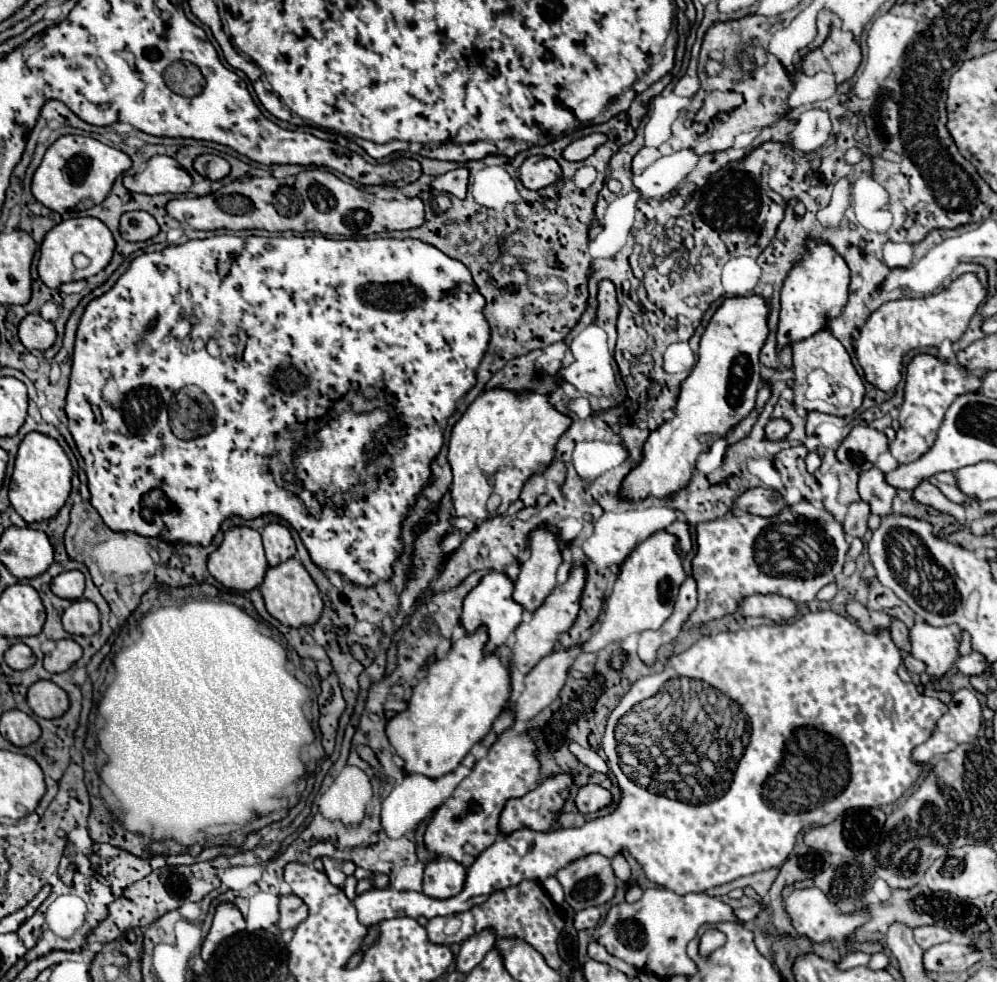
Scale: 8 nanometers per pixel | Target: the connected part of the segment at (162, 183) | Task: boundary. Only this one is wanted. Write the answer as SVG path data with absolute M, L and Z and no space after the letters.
M153 156L145 170L135 176L123 176L123 186L141 194L185 194L193 178L169 156Z

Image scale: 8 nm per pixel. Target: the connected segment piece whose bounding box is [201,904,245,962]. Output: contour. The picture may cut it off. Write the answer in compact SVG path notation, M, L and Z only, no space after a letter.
M219 904L215 918L213 918L213 926L211 926L211 930L203 942L203 950L201 950L203 962L211 960L215 948L219 948L219 944L227 936L233 936L235 932L243 932L243 930L245 930L243 914L233 904Z

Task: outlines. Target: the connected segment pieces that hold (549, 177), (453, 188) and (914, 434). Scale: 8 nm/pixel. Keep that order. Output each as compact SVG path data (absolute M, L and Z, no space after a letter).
M529 156L519 168L519 180L529 190L541 190L561 176L561 166L547 156Z
M457 168L457 170L451 170L451 172L435 178L437 190L445 190L445 192L457 196L457 198L465 198L467 182L469 182L467 168Z
M919 354L907 366L907 382L905 382L905 402L899 408L901 428L897 430L895 442L889 444L889 452L899 464L909 464L921 458L935 442L937 430L943 422L943 414L955 402L957 396L967 392L977 392L981 388L981 380L967 370L953 366L949 362L939 362L929 354Z

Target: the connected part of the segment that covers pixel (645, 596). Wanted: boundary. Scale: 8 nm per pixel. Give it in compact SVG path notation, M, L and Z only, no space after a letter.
M655 532L645 542L641 542L635 552L623 562L605 606L605 620L599 632L583 642L583 652L601 652L605 648L615 648L631 634L639 634L643 630L657 630L663 626L663 622L673 612L679 586L687 578L681 556L675 550L675 542L675 536L671 536L669 532Z

